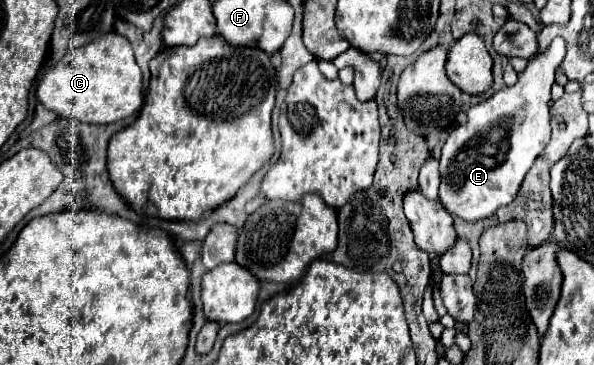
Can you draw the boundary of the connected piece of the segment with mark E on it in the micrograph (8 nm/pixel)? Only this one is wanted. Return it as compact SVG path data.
M555 37L553 43L543 51L535 53L529 59L527 67L519 73L519 79L511 87L503 87L495 91L489 99L469 107L467 123L455 127L443 145L441 153L441 187L439 187L439 201L445 209L453 215L459 215L465 221L477 221L491 217L499 207L509 205L527 171L531 169L537 155L545 149L551 139L551 115L549 115L549 101L551 101L551 85L555 83L555 69L565 57L565 41L563 37Z

